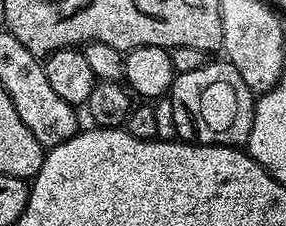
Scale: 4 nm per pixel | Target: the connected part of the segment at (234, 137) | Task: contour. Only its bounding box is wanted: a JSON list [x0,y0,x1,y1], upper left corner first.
[169,59,257,147]

